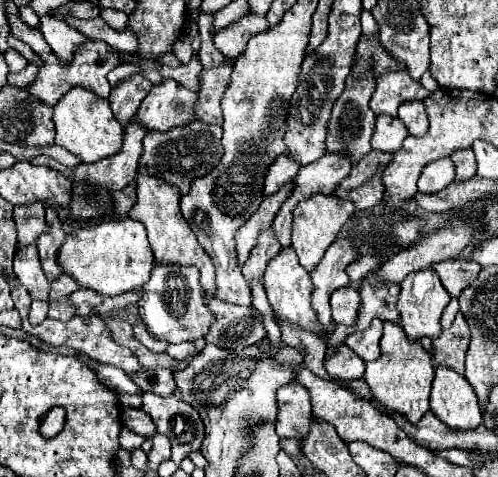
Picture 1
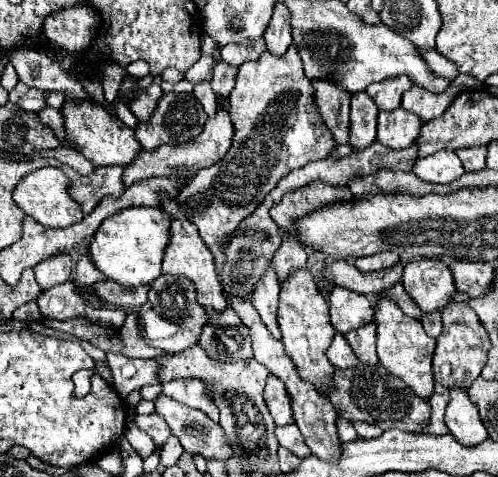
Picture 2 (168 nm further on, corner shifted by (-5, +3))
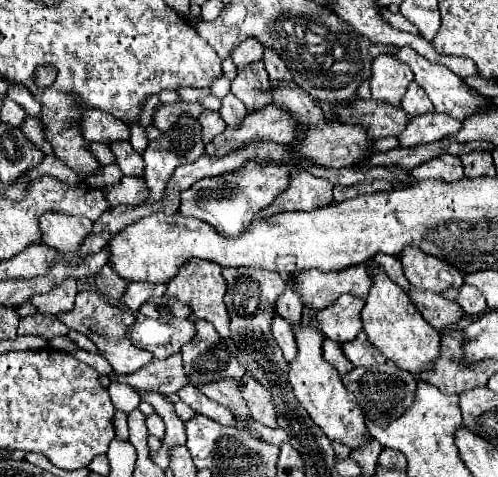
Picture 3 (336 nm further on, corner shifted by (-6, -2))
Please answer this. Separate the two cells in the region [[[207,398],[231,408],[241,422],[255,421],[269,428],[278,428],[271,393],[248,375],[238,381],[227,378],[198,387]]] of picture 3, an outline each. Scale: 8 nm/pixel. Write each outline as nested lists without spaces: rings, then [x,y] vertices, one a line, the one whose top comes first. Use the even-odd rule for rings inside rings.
[[[248,375],[242,376],[238,381],[240,397],[247,405],[248,414],[253,421],[269,428],[278,428],[278,419],[268,389],[264,389],[259,382],[254,381],[254,378]]]
[[[227,378],[211,382],[198,387],[198,390],[201,390],[210,400],[231,408],[233,414],[241,422],[247,423],[253,420],[248,414],[247,405],[244,403],[243,398],[240,397],[240,384],[236,379]]]

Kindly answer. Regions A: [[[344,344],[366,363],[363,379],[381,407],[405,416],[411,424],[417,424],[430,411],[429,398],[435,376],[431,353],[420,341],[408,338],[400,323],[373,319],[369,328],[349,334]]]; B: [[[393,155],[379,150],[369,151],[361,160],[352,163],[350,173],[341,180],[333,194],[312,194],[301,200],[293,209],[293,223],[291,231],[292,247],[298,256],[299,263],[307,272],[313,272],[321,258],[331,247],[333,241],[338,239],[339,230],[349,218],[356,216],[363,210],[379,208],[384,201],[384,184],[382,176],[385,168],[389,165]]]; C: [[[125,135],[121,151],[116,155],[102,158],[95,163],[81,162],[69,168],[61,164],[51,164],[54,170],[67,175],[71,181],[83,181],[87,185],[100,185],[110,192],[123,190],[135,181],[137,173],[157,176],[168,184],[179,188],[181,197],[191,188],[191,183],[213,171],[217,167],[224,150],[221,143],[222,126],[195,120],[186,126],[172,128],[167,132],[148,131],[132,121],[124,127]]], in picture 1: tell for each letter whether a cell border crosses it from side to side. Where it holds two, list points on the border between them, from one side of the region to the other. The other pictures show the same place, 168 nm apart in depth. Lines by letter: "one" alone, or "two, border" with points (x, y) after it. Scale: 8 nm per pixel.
A: two, border (384, 321), (378, 343), (380, 354), (376, 359), (366, 363)
B: two, border (332, 194), (348, 199), (354, 205), (357, 212)
C: two, border (148, 131), (141, 144), (141, 153), (136, 168), (138, 172)

